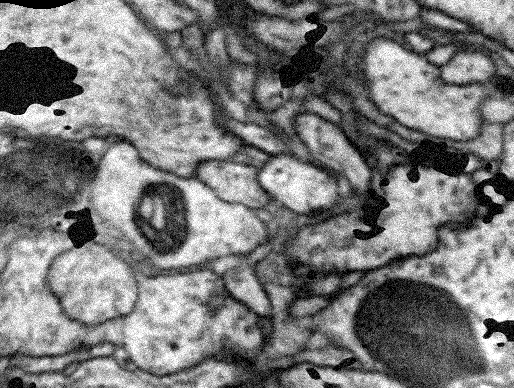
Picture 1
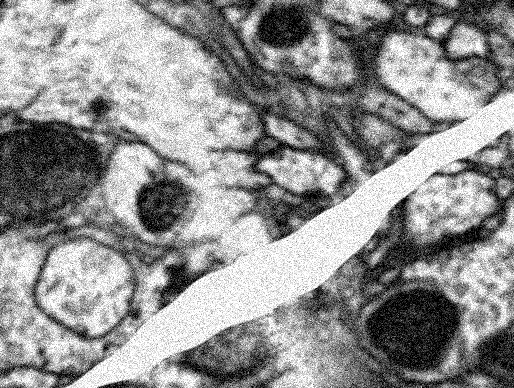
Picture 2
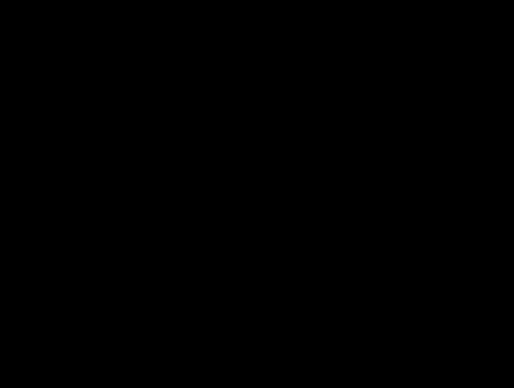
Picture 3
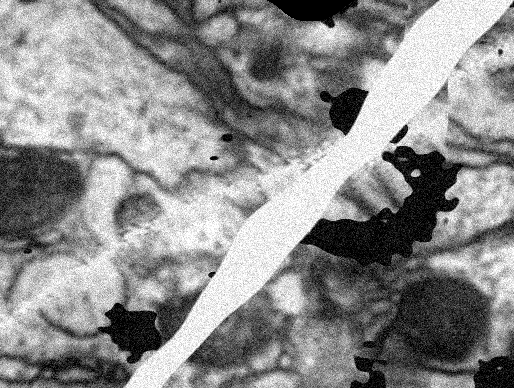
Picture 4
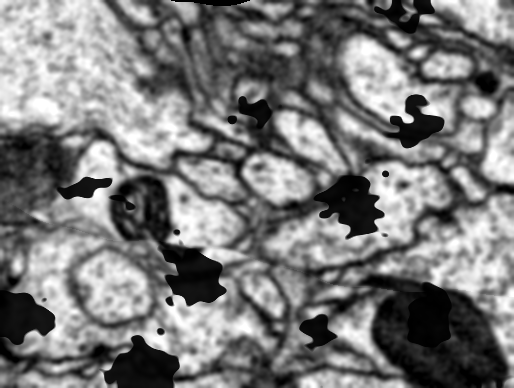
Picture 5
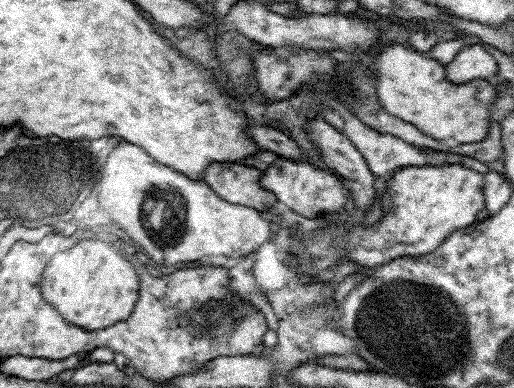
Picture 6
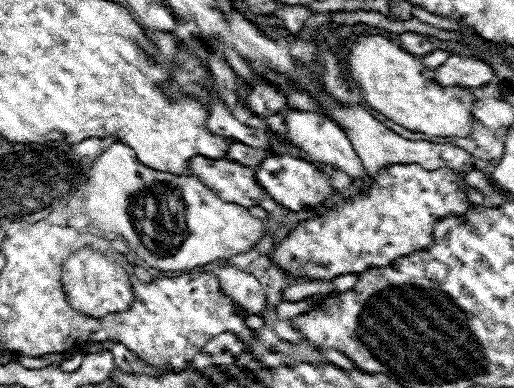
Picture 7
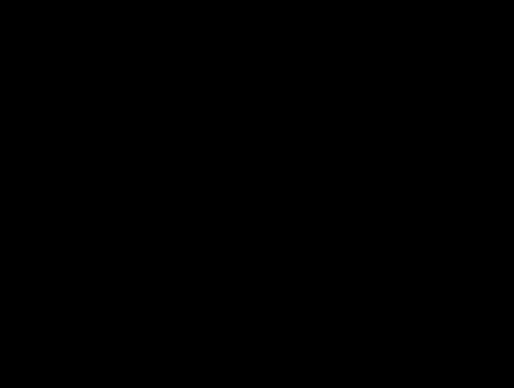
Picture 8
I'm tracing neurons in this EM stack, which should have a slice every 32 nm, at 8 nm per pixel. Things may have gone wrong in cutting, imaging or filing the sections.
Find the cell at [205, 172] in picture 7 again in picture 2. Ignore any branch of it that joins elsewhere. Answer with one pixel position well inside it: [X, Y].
[233, 168]

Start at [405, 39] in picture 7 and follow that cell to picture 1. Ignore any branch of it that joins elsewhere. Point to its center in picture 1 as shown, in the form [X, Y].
[418, 43]

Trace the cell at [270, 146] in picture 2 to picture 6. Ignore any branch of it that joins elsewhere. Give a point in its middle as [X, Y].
[261, 161]

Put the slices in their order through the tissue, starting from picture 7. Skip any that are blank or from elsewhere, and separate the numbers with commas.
7, 5, 1, 6, 4, 2

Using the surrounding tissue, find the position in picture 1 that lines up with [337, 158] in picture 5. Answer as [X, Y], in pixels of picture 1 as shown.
[356, 162]

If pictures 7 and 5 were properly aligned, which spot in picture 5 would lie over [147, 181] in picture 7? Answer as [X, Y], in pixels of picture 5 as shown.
[128, 177]

